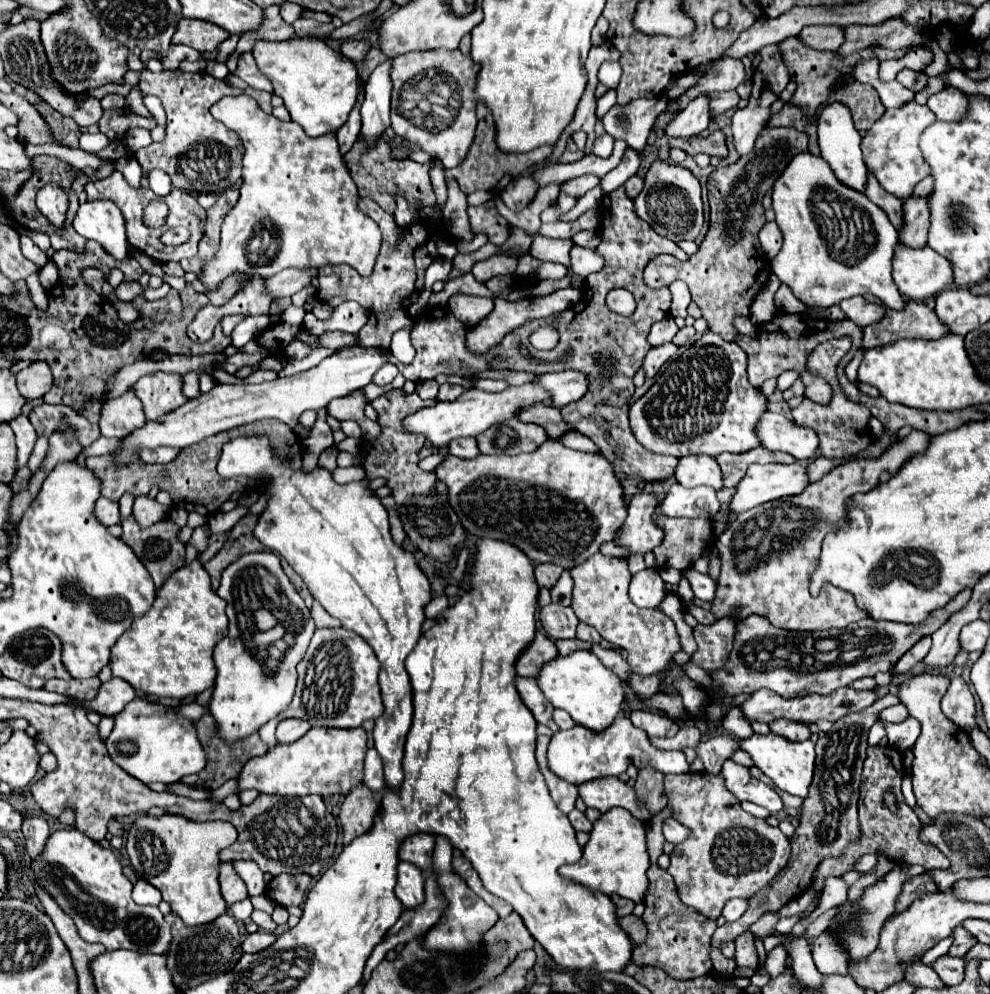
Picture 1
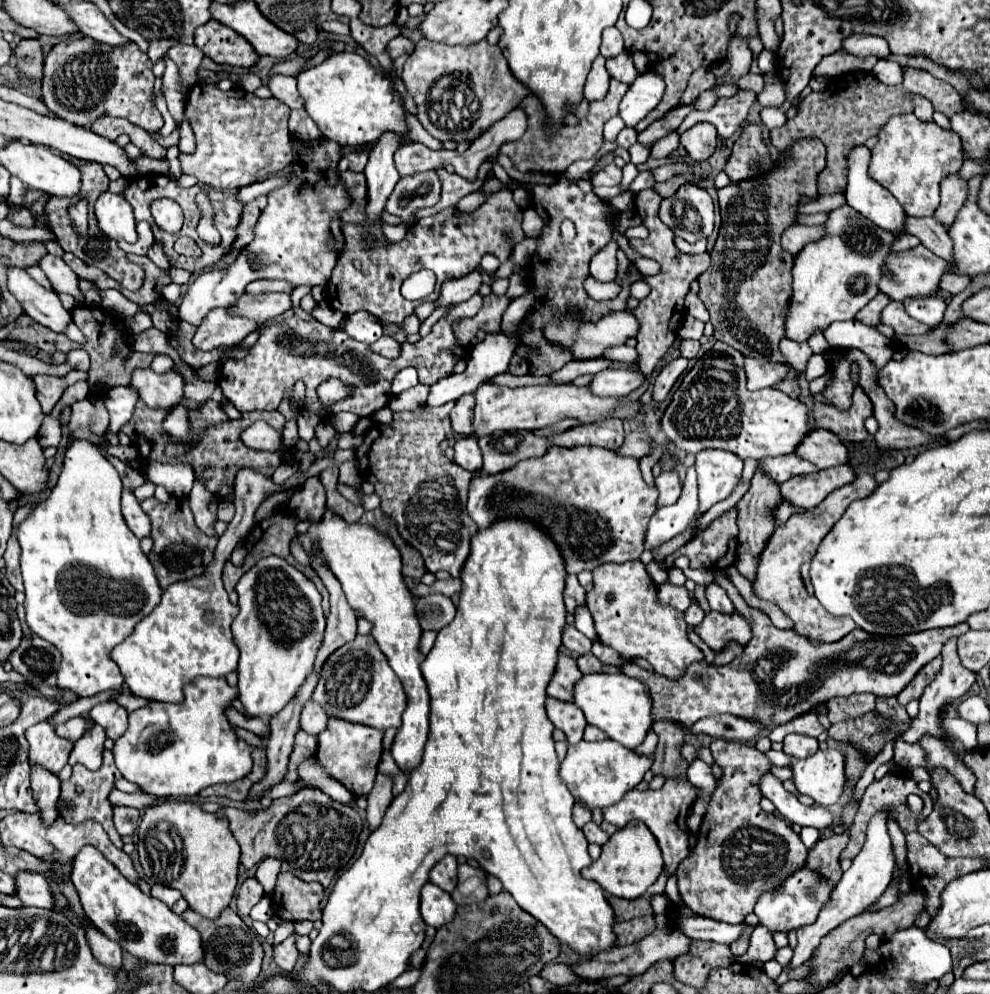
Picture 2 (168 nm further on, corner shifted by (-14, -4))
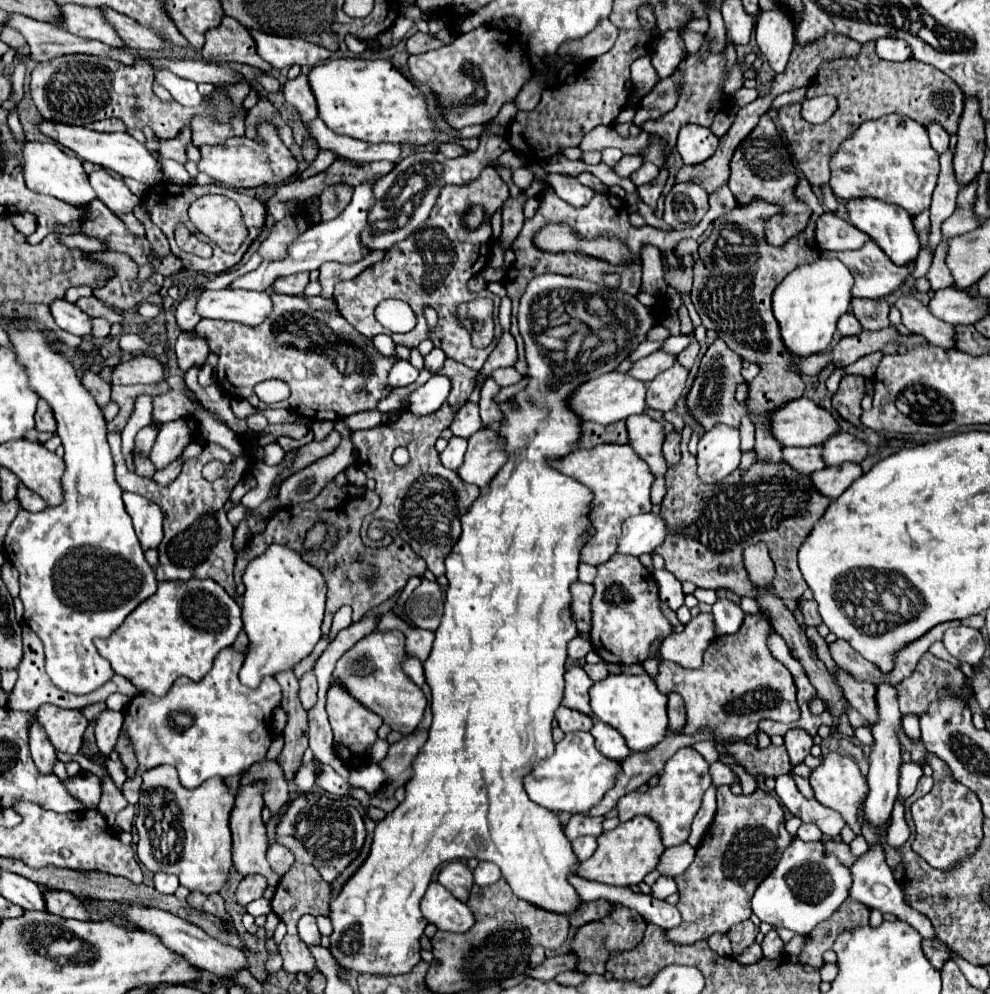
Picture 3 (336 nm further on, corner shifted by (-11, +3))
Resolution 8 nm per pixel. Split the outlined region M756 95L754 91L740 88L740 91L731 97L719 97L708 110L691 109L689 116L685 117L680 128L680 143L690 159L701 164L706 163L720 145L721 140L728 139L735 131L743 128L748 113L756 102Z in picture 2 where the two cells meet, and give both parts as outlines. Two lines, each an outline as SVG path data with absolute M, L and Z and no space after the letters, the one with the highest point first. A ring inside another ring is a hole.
M740 88L731 97L719 97L708 110L691 109L682 121L680 132L687 131L694 124L707 121L718 131L720 140L728 139L735 131L743 128L748 113L756 102L756 92Z
M703 121L694 124L687 131L680 132L680 143L690 159L704 164L720 145L721 140L716 127Z

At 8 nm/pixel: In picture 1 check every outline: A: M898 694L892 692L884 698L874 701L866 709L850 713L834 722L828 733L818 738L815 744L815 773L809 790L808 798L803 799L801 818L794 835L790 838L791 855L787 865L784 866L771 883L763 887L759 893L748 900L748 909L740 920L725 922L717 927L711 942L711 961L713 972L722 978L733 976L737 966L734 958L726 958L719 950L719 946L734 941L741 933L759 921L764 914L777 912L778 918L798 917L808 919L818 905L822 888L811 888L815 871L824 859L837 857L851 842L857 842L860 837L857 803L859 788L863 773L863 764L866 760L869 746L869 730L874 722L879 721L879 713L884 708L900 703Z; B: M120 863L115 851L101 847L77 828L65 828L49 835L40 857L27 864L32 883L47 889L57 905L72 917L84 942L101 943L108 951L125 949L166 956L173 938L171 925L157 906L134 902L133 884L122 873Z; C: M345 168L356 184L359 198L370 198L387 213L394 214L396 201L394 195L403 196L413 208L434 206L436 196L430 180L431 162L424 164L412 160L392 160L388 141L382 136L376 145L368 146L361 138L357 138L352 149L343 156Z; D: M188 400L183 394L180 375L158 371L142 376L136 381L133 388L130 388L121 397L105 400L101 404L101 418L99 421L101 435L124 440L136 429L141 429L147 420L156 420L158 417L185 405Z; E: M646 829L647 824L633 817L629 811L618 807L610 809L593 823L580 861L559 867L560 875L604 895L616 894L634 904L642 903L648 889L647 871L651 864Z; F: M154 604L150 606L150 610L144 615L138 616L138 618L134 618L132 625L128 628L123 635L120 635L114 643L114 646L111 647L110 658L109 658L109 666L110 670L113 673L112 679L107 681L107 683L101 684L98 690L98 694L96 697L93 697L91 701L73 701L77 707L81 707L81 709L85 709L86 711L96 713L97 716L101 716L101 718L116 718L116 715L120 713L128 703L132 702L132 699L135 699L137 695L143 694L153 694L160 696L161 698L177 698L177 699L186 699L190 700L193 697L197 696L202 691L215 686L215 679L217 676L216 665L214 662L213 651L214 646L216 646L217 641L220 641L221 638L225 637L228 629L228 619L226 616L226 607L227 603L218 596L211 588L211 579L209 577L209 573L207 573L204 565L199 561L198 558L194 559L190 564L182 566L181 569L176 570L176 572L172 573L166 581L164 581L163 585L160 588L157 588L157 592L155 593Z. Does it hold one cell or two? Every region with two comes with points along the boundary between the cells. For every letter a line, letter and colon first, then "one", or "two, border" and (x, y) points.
A: two, border (810, 888), (808, 887), (796, 894), (777, 912)
B: one
C: one
D: two, border (133, 388), (132, 390), (140, 401), (142, 412), (147, 419)
E: one
F: two, border (112, 676), (125, 680), (138, 694)

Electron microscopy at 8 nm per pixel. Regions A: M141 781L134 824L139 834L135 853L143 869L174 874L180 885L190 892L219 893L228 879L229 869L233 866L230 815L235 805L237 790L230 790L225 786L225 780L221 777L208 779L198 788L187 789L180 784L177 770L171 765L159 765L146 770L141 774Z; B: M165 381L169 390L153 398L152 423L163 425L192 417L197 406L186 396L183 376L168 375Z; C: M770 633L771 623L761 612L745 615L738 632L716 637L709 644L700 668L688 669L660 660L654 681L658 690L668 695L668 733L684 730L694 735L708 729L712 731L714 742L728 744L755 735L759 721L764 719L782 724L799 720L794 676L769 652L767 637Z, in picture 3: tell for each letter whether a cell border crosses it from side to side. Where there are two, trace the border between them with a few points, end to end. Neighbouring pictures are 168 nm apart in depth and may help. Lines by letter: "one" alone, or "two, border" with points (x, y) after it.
A: one
B: one
C: two, border (667, 694), (675, 691), (682, 698), (685, 711), (684, 730)

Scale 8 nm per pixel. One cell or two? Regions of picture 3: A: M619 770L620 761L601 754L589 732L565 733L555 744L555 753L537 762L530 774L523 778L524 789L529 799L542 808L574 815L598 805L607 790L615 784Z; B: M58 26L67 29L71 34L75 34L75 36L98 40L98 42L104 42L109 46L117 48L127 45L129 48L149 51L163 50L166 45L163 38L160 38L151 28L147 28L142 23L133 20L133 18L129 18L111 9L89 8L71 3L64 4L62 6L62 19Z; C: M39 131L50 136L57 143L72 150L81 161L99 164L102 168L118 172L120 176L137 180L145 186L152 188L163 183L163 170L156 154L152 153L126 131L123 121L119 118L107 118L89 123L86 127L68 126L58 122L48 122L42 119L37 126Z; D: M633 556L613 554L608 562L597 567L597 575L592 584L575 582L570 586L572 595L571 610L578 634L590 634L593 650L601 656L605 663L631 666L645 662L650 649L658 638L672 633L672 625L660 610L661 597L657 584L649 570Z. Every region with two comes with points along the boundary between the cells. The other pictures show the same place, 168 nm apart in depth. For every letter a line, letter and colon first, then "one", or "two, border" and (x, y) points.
A: one
B: two, border (102, 9), (104, 17), (126, 44)
C: two, border (85, 127), (99, 132), (126, 131)
D: two, border (592, 584), (591, 609), (590, 633)

